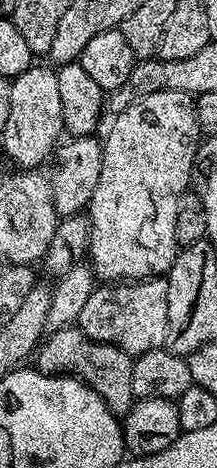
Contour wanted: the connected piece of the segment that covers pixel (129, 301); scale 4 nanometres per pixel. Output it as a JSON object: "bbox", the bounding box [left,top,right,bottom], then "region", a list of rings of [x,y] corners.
{"bbox":[76,277,167,358],"region":[[[146,277],[122,284],[109,282],[94,287],[76,321],[88,339],[110,343],[133,358],[147,350],[166,347],[167,284],[164,277]]]}

